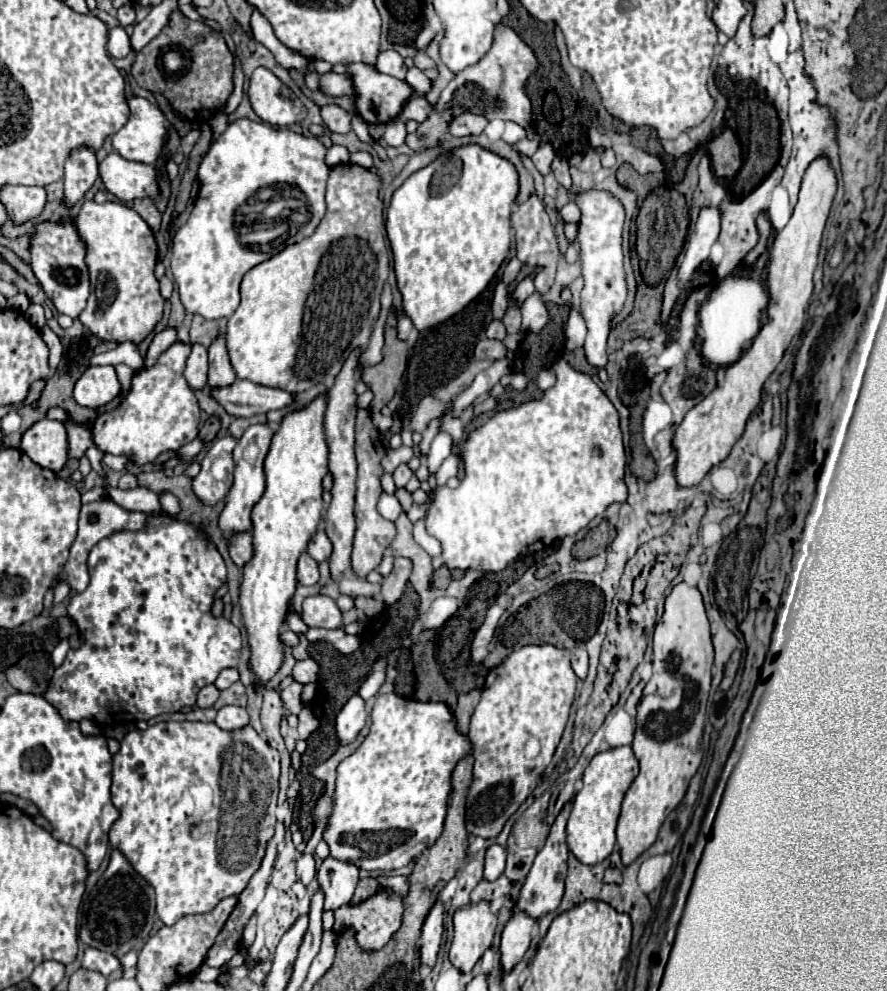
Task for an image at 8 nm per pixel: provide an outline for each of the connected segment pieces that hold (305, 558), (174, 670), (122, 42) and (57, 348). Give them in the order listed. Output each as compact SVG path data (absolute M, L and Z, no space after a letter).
M303 553L299 557L297 581L299 585L315 585L319 581L319 565L315 563L315 559L311 559L309 553Z
M151 513L151 515L147 515L145 527L141 531L121 531L121 533L115 533L115 535L99 541L89 553L87 567L89 567L89 575L91 575L91 581L89 581L87 589L83 593L73 595L69 599L69 605L67 605L67 613L77 625L77 629L79 629L79 633L83 637L83 645L81 645L81 649L71 649L67 653L65 663L59 669L55 669L51 685L49 685L47 693L45 693L45 699L49 703L53 703L61 711L61 715L65 715L65 719L77 719L77 721L91 719L101 727L105 727L109 723L113 725L113 723L139 721L139 719L149 721L151 717L161 715L161 713L175 713L181 707L193 707L199 689L203 689L205 685L215 683L217 675L223 669L237 667L242 652L241 632L229 619L213 617L213 613L211 613L213 595L225 583L227 569L225 569L223 557L219 555L219 551L211 543L209 535L205 535L199 527L195 527L191 523L181 523L181 521L177 521L175 517L169 517L169 515Z
M113 27L109 31L109 39L107 39L107 51L111 57L121 59L127 57L131 51L131 43L129 43L129 35L125 33L123 27Z
M45 325L43 329L41 329L41 335L43 335L43 339L45 339L45 343L47 343L47 347L49 347L49 367L51 369L55 369L57 365L59 365L59 361L61 361L61 355L63 355L63 345L61 345L61 339Z

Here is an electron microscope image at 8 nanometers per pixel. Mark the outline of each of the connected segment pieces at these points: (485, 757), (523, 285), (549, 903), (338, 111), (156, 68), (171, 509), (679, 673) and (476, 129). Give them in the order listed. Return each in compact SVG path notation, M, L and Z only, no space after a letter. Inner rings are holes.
M525 645L513 651L499 667L491 669L485 687L481 691L481 701L477 703L471 721L469 721L469 739L475 745L473 757L473 783L467 793L467 831L483 839L495 839L507 819L519 809L519 805L533 793L541 781L545 767L551 763L551 757L559 745L563 729L567 725L569 709L575 697L577 677L571 669L571 653L553 645ZM529 739L539 741L539 753L529 757L525 745Z
M525 277L517 287L515 287L515 291L511 293L511 305L519 305L521 301L525 301L529 295L533 295L535 291L533 291L533 281L529 279L529 277Z
M567 803L561 811L561 815L555 819L553 827L551 827L551 833L547 837L547 843L545 847L537 853L535 861L533 861L533 867L521 887L521 893L519 893L519 899L517 899L517 909L523 911L527 917L531 919L541 919L543 915L555 911L561 903L561 897L563 897L563 885L565 885L565 875L567 875L567 843L565 843L565 823L567 823L567 817L569 817L569 811L571 811L571 803Z
M335 104L323 106L320 108L320 114L328 131L341 134L350 131L353 114L340 106Z
M177 11L171 15L169 23L161 29L161 33L137 53L135 63L131 67L131 75L143 89L165 95L173 109L181 113L187 121L191 123L209 121L213 131L213 144L228 126L227 115L217 111L227 103L229 95L233 93L233 61L235 57L219 31L213 31L203 21L191 21ZM167 49L185 51L189 55L189 69L181 71L177 77L165 73L161 69L161 55Z
M169 491L159 493L159 503L161 503L161 507L163 507L169 515L177 515L177 513L179 513L179 499L177 499L173 493L169 493Z
M679 583L673 587L671 595L667 597L665 613L661 621L655 625L653 677L645 685L643 697L637 705L637 731L631 747L641 765L641 771L623 799L623 809L617 825L617 843L621 847L623 865L633 863L643 851L647 851L655 843L659 827L663 825L665 817L681 803L691 777L697 773L701 765L703 759L701 739L703 739L703 725L705 725L705 703L711 687L711 667L713 667L713 645L711 645L709 621L705 615L701 593L697 587Z
M463 111L461 115L453 117L449 123L449 133L455 137L465 135L479 135L487 125L487 119L483 115L475 115L471 111Z

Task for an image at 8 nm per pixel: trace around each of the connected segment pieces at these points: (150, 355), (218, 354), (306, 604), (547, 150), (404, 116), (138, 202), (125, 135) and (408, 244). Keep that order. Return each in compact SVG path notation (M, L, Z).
M167 327L161 333L153 335L153 341L149 343L147 355L145 355L145 365L153 365L157 361L157 355L165 349L169 349L169 345L177 339L177 329L175 327Z
M219 337L211 347L209 347L209 389L219 389L235 383L235 371L229 363L229 355L225 351L225 337Z
M313 595L303 601L303 621L307 627L323 627L323 629L339 629L343 627L343 613L335 605L333 599L325 595Z
M543 143L543 145L539 145L539 149L535 151L535 155L533 155L531 159L533 159L537 171L539 171L541 175L547 175L547 173L551 171L551 161L553 161L553 157L555 157L553 145L551 145L551 143Z
M415 97L413 101L407 103L407 107L401 111L399 119L407 123L409 119L415 123L423 123L429 115L433 113L433 105L427 101L427 97Z
M143 197L143 199L133 199L127 203L129 207L133 207L147 223L149 227L157 233L159 231L159 225L161 225L161 213L159 209L155 207L155 203L149 199L149 197Z
M131 97L129 109L129 121L113 135L113 149L129 161L153 165L167 137L165 115L141 97Z
M469 143L469 145L457 147L457 149L449 151L449 153L443 153L441 157L437 157L427 167L415 171L393 193L389 209L387 209L387 235L389 235L389 241L391 241L391 249L393 249L393 267L395 267L399 291L403 295L403 311L407 313L407 317L411 317L413 325L419 331L425 331L425 329L429 329L429 327L433 327L437 323L443 323L445 319L453 317L455 313L459 313L467 303L471 303L489 285L489 281L493 279L493 275L497 273L501 263L505 261L505 257L509 253L509 247L511 247L511 223L509 223L509 217L511 217L511 205L513 205L517 193L519 193L519 175L517 175L515 165L509 163L507 159L503 159L501 155L497 155L493 151L487 151L487 149L483 149L481 145L475 145L475 143Z

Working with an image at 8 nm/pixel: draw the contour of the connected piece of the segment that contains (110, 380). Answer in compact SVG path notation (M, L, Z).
M93 365L75 383L73 399L83 407L97 409L109 403L111 399L115 399L119 391L121 387L119 387L113 367L111 365Z

